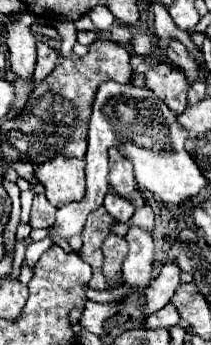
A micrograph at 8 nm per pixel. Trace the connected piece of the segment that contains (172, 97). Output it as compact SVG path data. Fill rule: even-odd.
M153 65L147 71L147 87L177 115L185 111L187 107L187 91L189 91L189 81L181 69L175 69L173 65Z

